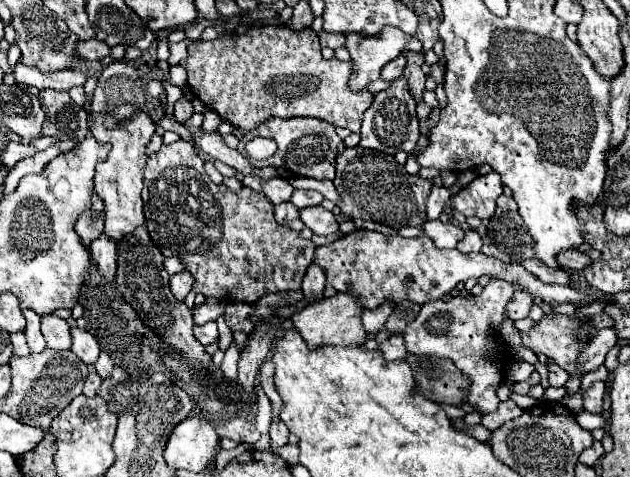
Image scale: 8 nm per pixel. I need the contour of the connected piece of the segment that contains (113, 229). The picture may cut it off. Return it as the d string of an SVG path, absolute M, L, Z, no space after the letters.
M84 103L84 109L88 111L88 121L92 127L92 135L98 139L98 143L108 143L112 149L108 157L100 163L96 163L96 177L94 177L94 193L106 203L106 227L104 233L108 239L112 239L116 245L124 243L128 237L132 237L132 231L140 225L144 225L144 213L142 213L142 181L144 181L144 165L148 161L146 157L146 143L150 141L152 133L156 131L154 121L148 117L146 111L136 111L128 121L120 123L120 127L108 129L104 127L102 113L92 113L88 103Z

